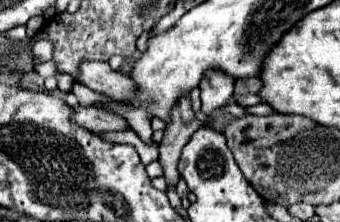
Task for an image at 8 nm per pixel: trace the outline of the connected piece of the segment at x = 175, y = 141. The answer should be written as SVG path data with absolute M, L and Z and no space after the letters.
M180 98L178 106L174 110L174 116L170 120L170 126L166 126L164 140L158 144L158 150L160 150L158 162L162 164L168 188L176 188L176 184L180 180L180 172L178 172L180 152L198 128L200 128L200 122L194 118L194 112L190 108L190 100Z

